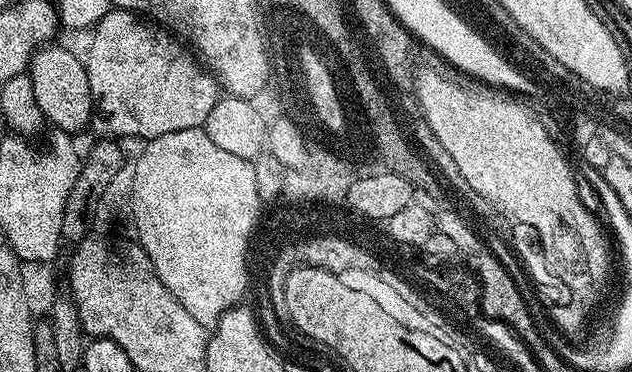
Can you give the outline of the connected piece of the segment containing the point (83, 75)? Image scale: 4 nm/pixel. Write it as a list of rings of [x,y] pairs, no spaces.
[[[47,45],[38,48],[30,59],[28,74],[43,120],[51,128],[77,133],[91,126],[94,111],[93,95],[89,89],[87,64],[77,59],[66,47]]]

